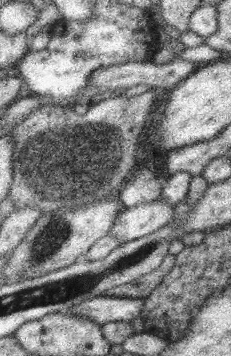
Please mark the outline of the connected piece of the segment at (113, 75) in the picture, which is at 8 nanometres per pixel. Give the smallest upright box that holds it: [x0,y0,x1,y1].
[86,57,197,102]

